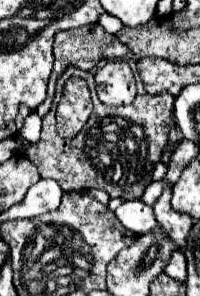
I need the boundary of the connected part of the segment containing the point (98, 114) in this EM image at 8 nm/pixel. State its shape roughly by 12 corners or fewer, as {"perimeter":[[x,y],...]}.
{"perimeter":[[174,97],[98,99],[74,139],[54,109],[24,155],[42,179],[140,199],[174,125]]}

